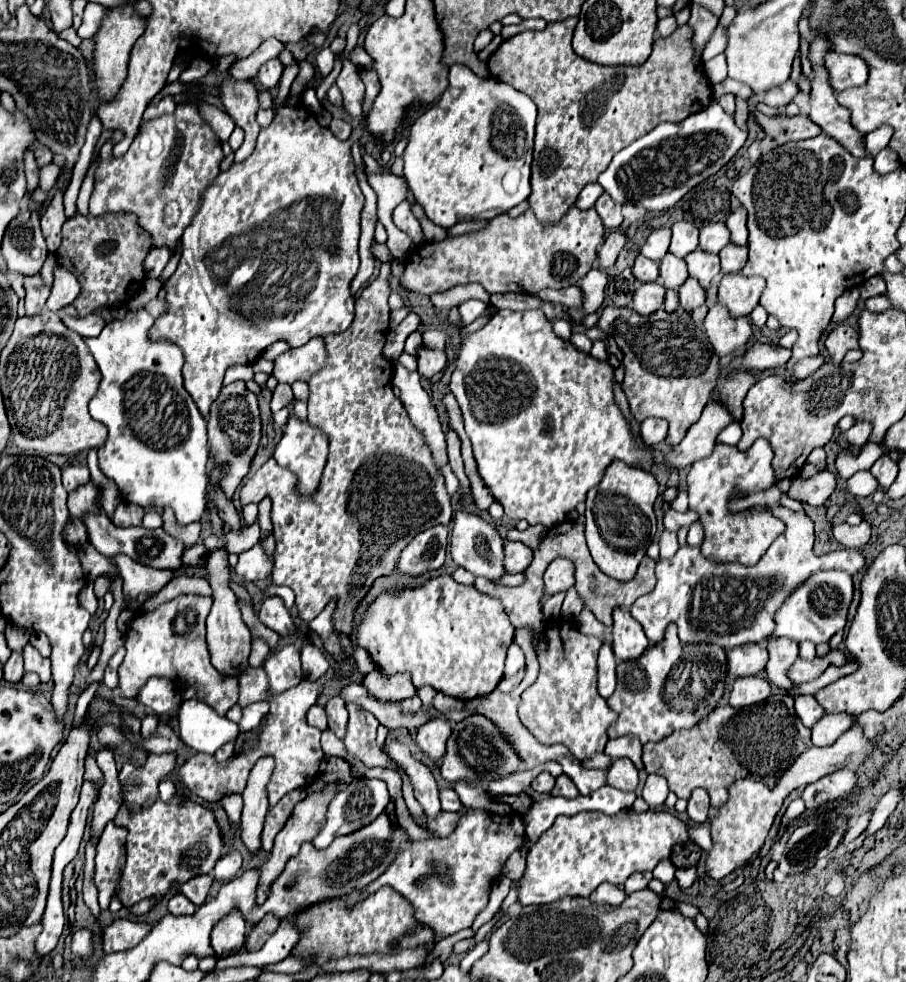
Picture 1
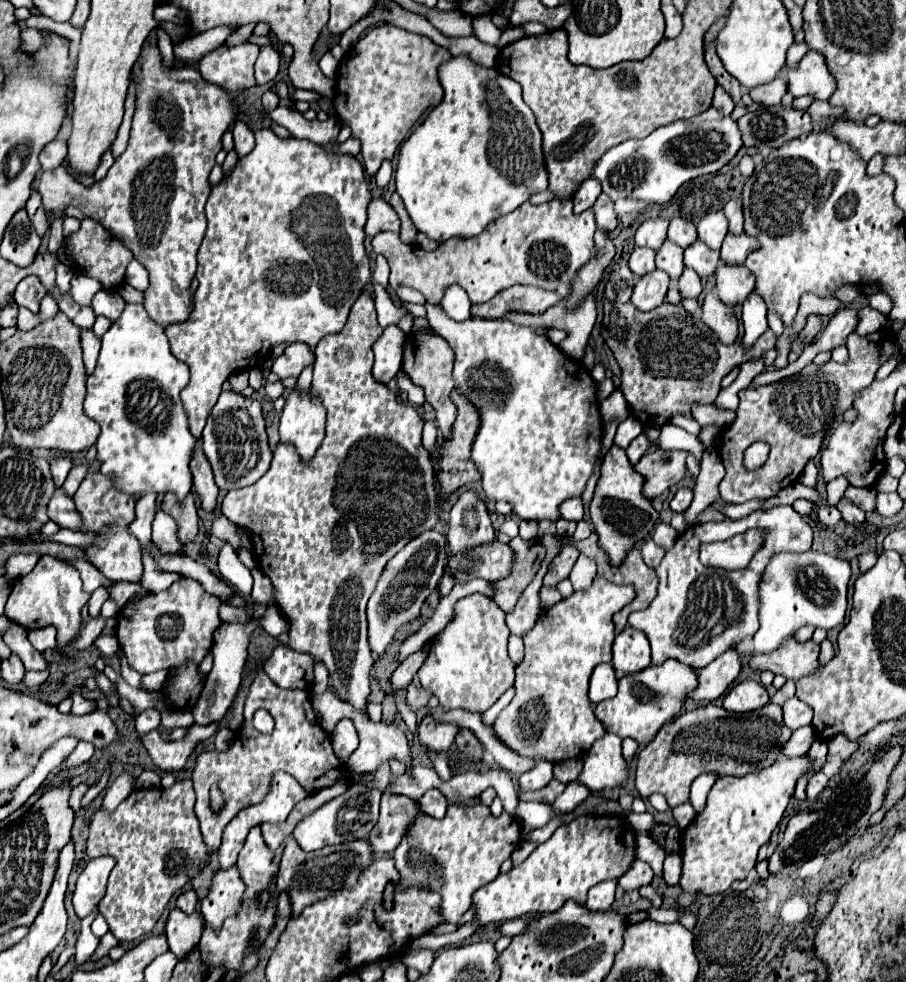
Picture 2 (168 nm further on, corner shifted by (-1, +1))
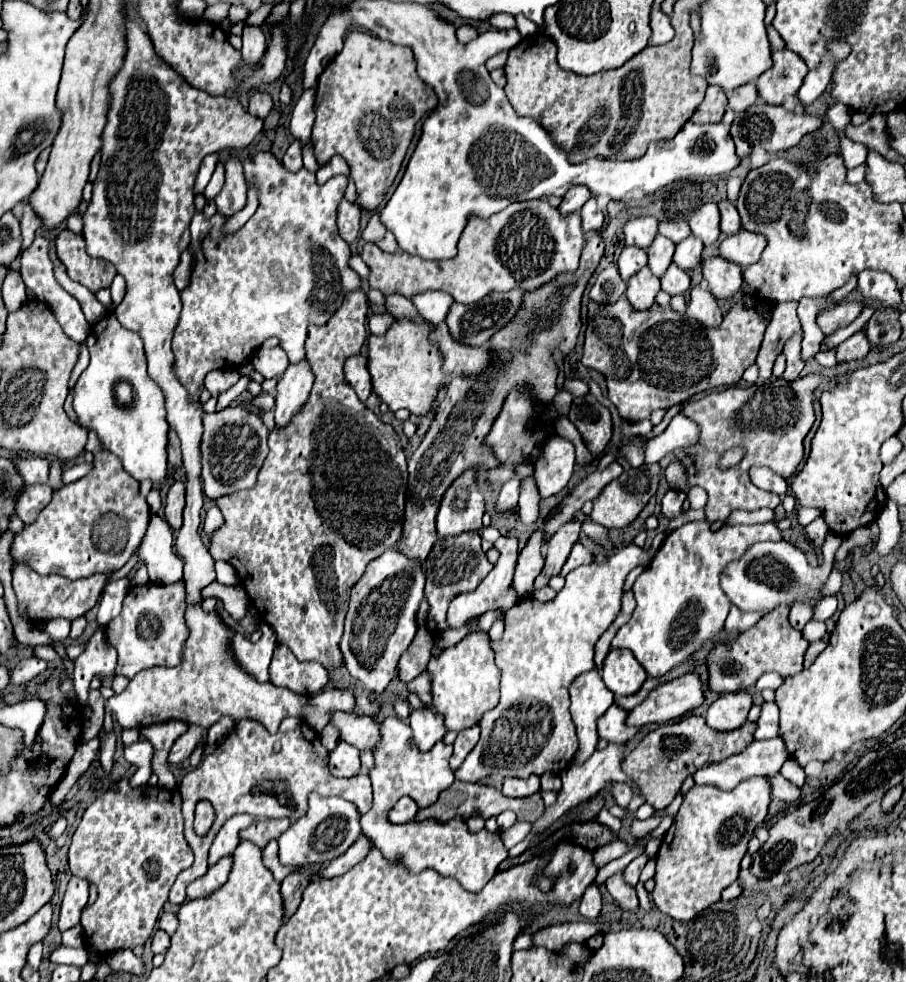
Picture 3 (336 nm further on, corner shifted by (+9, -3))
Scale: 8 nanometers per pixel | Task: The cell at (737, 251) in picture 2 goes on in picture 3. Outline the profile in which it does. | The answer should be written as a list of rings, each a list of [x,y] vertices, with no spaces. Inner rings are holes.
[[[740,230],[734,236],[728,236],[722,244],[720,244],[720,256],[740,264],[742,268],[754,264],[760,260],[760,254],[766,246],[766,236],[762,234],[754,234],[748,230]]]

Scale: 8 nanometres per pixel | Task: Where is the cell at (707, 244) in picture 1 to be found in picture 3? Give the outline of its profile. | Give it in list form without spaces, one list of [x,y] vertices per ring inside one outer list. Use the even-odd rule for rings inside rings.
[[[708,202],[702,208],[698,208],[694,216],[690,218],[690,230],[708,246],[716,242],[716,238],[720,236],[718,220],[720,220],[720,212],[718,212],[716,202]]]

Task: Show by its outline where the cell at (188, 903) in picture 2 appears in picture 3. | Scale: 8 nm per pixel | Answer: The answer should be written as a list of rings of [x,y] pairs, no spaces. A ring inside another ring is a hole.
[[[164,912],[164,914],[160,916],[160,920],[158,920],[158,928],[172,936],[172,934],[176,932],[176,928],[178,928],[178,918],[176,918],[174,914],[170,914],[170,912]]]

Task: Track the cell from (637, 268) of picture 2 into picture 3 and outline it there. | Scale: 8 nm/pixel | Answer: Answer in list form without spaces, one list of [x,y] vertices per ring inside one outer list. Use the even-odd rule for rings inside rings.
[[[624,246],[618,258],[618,270],[620,270],[622,280],[628,280],[644,266],[646,266],[646,250],[636,248],[636,246]]]

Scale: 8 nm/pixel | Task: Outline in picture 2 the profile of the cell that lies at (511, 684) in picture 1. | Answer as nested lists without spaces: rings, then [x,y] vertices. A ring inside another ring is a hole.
[[[508,688],[506,692],[497,700],[497,702],[486,710],[486,716],[484,716],[484,720],[488,722],[488,724],[492,724],[495,722],[496,718],[498,718],[500,712],[511,702],[512,698],[515,694],[515,688]]]

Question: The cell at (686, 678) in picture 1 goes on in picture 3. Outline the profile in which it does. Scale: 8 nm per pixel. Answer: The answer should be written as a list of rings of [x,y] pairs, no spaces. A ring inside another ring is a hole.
[[[612,704],[604,716],[600,716],[598,720],[598,736],[608,740],[608,742],[616,742],[616,744],[626,744],[634,738],[634,734],[638,732],[638,728],[630,728],[626,726],[626,716],[628,712],[618,708],[616,704]]]

